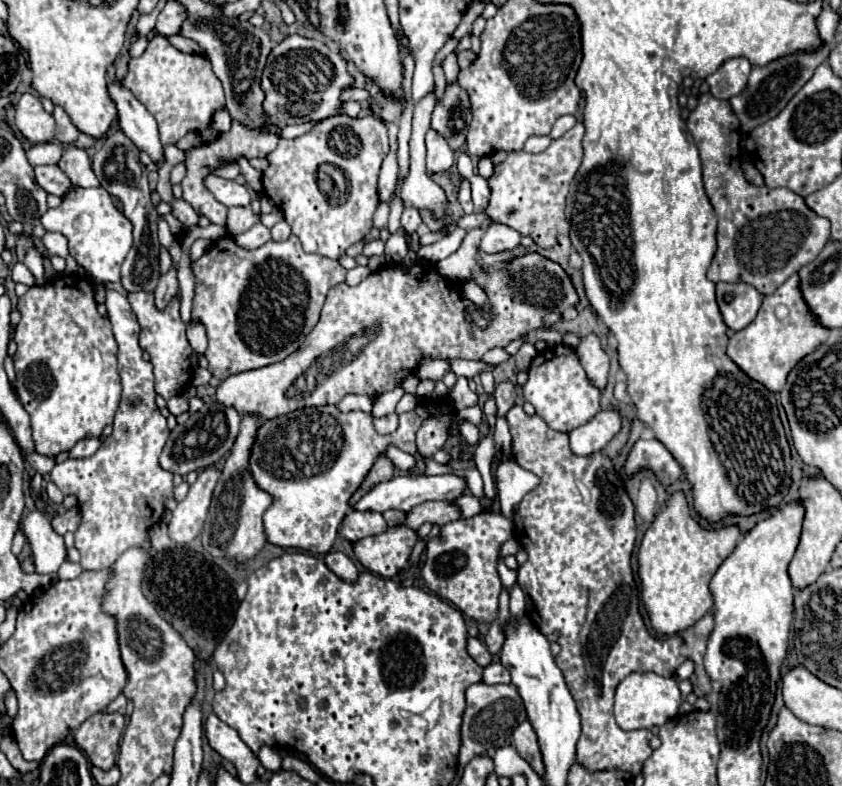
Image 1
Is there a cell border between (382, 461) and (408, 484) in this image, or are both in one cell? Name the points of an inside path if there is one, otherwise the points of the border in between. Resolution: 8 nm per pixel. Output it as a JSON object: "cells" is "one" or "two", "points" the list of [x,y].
{"cells":"two","points":[[352,506],[357,504],[375,485],[383,481],[389,481],[389,479],[396,476]]}

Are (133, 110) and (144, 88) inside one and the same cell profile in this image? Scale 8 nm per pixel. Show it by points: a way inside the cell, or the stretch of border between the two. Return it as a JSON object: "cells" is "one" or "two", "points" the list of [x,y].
{"cells":"two","points":[[121,82],[129,91],[133,92],[133,95],[145,105],[147,111],[157,121],[162,146]]}

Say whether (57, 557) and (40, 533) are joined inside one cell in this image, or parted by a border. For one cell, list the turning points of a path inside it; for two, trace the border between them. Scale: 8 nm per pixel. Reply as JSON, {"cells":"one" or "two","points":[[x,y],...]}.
{"cells":"one","points":[[49,545]]}

